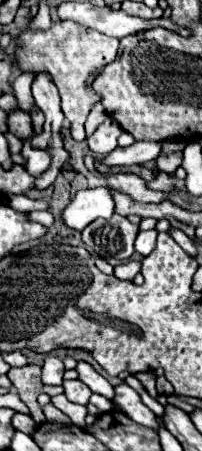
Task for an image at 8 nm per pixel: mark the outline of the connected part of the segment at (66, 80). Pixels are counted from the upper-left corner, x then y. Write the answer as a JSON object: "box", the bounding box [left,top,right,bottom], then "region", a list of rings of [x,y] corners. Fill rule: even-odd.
{"box":[16,21,118,141],"region":[[[60,21],[46,31],[32,31],[26,27],[20,35],[20,49],[16,61],[22,71],[48,71],[52,75],[52,81],[56,83],[62,97],[62,111],[66,115],[66,123],[70,123],[72,137],[76,141],[82,141],[86,137],[84,121],[90,113],[90,107],[98,101],[98,95],[92,89],[86,89],[86,77],[94,71],[102,71],[108,63],[116,59],[116,55],[118,39],[102,35],[94,29],[80,27],[74,21]]]}

